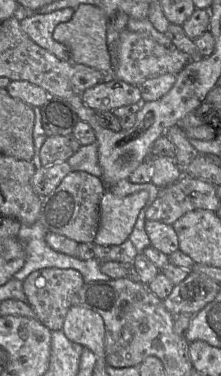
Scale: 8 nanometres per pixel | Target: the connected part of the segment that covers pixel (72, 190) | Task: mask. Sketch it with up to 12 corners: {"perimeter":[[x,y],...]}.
{"perimeter":[[70,171],[41,199],[47,232],[93,243],[104,182]]}

